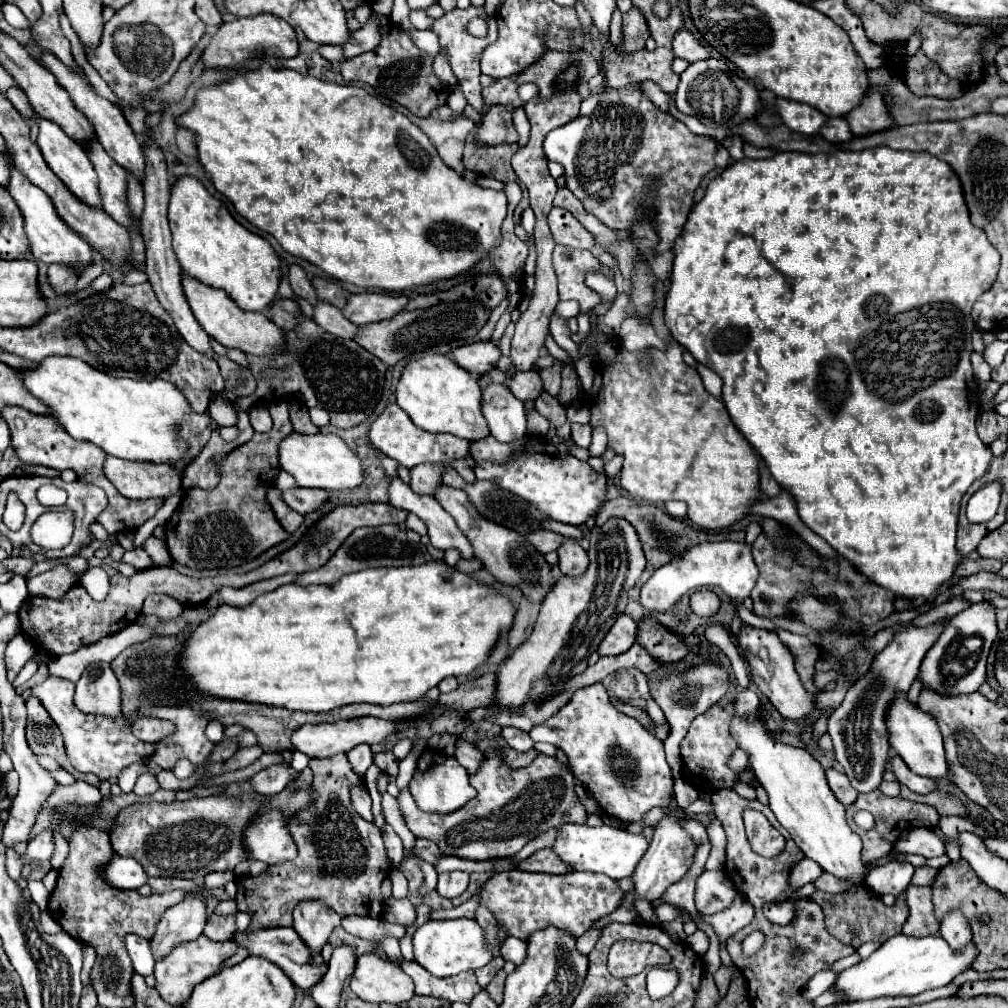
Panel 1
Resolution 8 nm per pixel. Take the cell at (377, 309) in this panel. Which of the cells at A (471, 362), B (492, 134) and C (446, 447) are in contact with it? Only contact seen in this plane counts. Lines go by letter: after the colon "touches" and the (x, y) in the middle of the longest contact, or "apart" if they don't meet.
A: apart
B: apart
C: apart

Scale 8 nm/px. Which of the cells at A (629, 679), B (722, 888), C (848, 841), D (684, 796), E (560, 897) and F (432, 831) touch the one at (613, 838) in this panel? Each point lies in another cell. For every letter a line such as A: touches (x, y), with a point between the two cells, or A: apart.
A: apart
B: apart
C: apart
D: apart
E: touches (596, 872)
F: touches (570, 823)

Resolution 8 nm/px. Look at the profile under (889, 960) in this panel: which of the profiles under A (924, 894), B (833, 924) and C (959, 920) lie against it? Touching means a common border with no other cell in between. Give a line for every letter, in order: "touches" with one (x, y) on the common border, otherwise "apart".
A: touches (919, 936)
B: touches (892, 936)
C: touches (951, 946)

